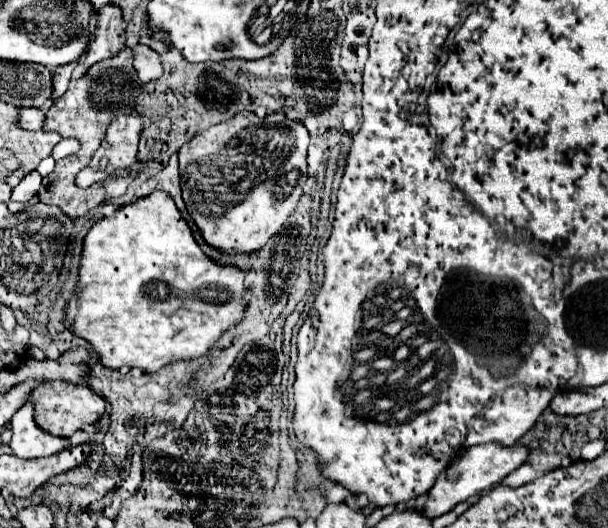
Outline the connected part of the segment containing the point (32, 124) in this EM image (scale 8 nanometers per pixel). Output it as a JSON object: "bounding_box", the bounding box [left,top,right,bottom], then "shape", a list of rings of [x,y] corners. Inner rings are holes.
{"bounding_box":[20,108,46,130],"shape":[[[22,108],[20,112],[20,126],[28,130],[42,130],[46,114],[38,108]]]}

